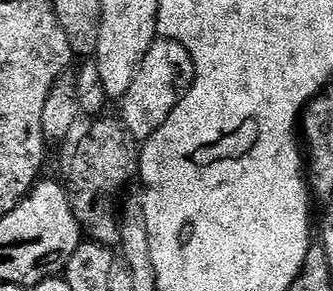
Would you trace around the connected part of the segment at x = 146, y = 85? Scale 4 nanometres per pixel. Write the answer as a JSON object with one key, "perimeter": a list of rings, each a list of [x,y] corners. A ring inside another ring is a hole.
{"perimeter":[[[158,37],[152,43],[152,47],[148,47],[148,55],[144,55],[132,79],[132,87],[128,87],[126,94],[120,98],[122,124],[139,143],[144,143],[159,129],[164,119],[172,115],[172,111],[189,91],[193,81],[194,64],[188,51],[184,51],[184,47],[180,47],[180,43],[172,39]]]}

